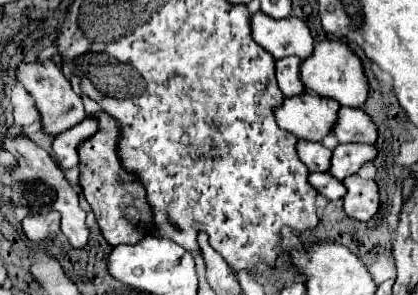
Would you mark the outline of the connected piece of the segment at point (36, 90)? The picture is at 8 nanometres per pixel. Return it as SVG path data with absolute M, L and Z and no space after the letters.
M49 60L49 62L33 62L33 64L25 64L21 62L19 64L19 70L17 70L17 80L19 84L33 96L33 102L35 102L35 108L41 116L41 130L43 134L47 136L57 136L73 126L77 126L87 114L83 110L83 102L81 102L81 96L77 96L73 90L71 90L71 84L67 82L67 78L63 76L61 68Z

